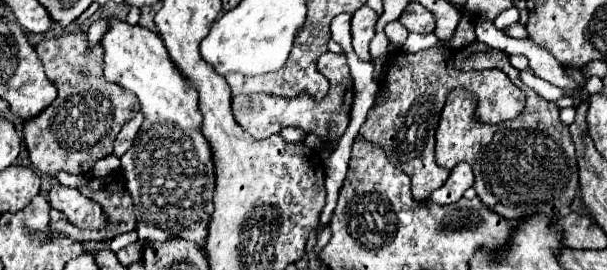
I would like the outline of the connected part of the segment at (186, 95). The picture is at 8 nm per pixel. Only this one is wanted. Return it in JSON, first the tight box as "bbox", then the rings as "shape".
{"bbox":[102,19,216,249],"shape":[[[112,19],[112,29],[104,35],[102,47],[104,47],[106,79],[132,91],[138,97],[144,113],[144,123],[142,129],[138,131],[138,137],[134,139],[132,149],[128,149],[120,159],[122,175],[134,201],[134,215],[138,219],[136,221],[138,239],[166,241],[170,237],[180,237],[186,241],[194,241],[200,249],[204,249],[208,237],[208,223],[214,213],[216,171],[210,143],[202,135],[202,113],[198,109],[198,91],[172,63],[160,35],[140,25],[126,25],[124,21]]]}

